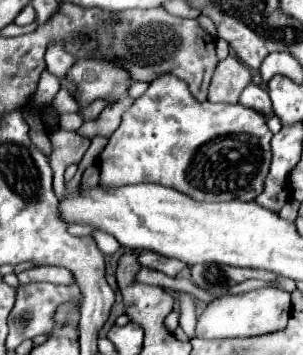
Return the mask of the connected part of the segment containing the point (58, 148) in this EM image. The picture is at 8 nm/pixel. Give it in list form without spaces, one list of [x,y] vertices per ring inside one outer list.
[[[56,129],[54,135],[50,135],[52,141],[52,171],[54,171],[54,191],[56,197],[62,201],[66,197],[66,185],[64,185],[64,169],[74,163],[80,161],[86,153],[86,149],[90,147],[90,139],[80,137],[78,133],[70,133],[64,129]]]

